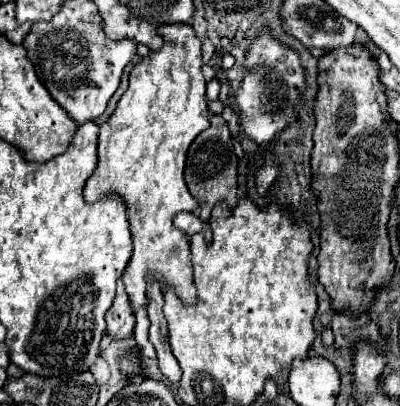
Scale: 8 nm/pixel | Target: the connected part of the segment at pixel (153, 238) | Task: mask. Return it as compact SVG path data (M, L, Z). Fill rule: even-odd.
M159 24L159 36L163 38L163 46L159 50L151 50L149 56L141 58L129 76L129 88L121 96L113 116L99 128L99 142L97 142L97 168L93 176L89 176L85 184L85 200L95 202L105 194L119 192L127 204L131 234L133 234L133 256L129 266L125 268L123 282L129 292L129 300L133 308L147 306L145 288L149 280L145 278L149 270L155 272L153 280L161 286L171 286L185 304L193 304L197 298L195 282L193 282L193 268L191 268L191 252L187 236L173 226L173 218L179 212L195 212L197 200L189 194L187 184L183 180L185 158L191 142L209 128L209 108L205 100L205 78L201 74L201 40L197 38L191 24Z

